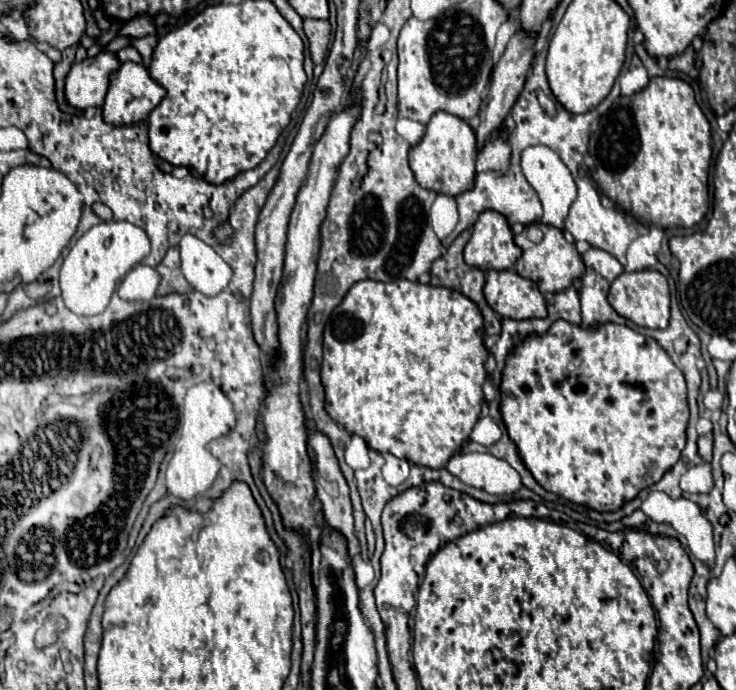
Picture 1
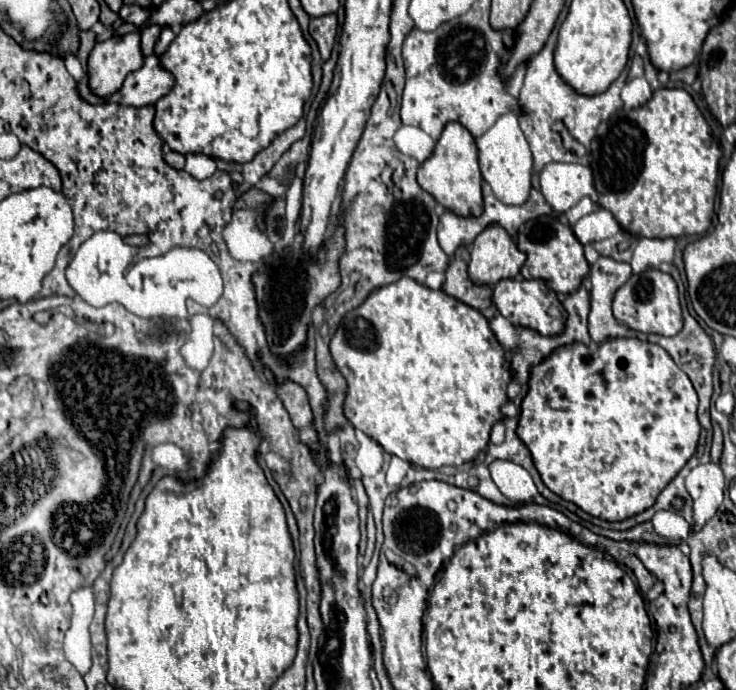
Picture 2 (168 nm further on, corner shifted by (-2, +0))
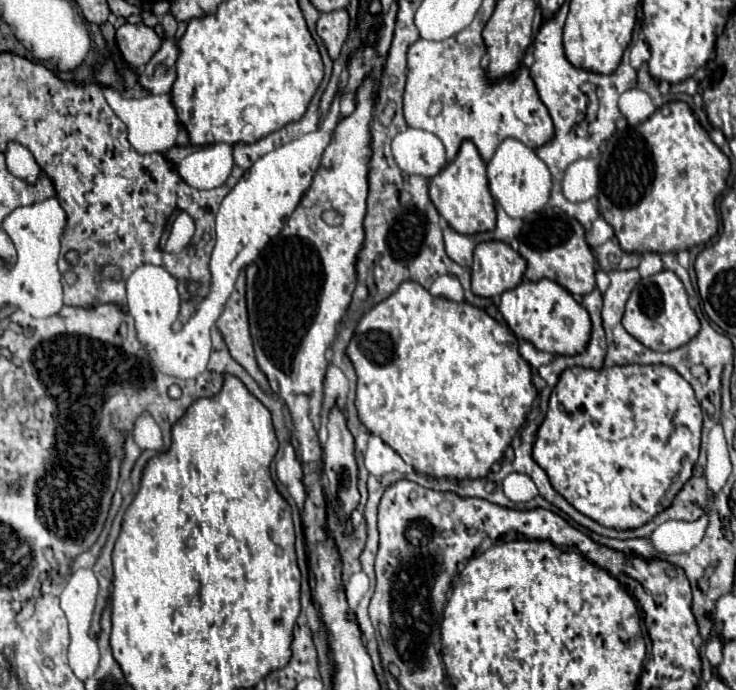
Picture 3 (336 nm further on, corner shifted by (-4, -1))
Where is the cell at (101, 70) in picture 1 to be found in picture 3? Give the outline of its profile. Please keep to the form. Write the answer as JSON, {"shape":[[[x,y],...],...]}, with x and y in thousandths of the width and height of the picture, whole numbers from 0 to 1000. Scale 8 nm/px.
{"shape":[[[168,33],[158,45],[158,57],[171,91],[179,97],[196,97],[220,65],[212,45],[196,33]]]}

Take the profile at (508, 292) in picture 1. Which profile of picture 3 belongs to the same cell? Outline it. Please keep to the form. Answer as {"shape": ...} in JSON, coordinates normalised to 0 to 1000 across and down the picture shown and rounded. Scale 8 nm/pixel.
{"shape":[[[712,407],[701,419],[688,422],[679,436],[679,451],[696,483],[720,494],[728,506],[750,514],[785,514],[796,509],[802,494],[804,468],[799,451],[755,407]]]}

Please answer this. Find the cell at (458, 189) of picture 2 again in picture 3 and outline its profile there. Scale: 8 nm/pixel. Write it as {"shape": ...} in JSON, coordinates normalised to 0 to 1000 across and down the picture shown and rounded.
{"shape":[[[630,204],[622,219],[622,228],[609,236],[603,248],[584,259],[584,291],[590,294],[595,309],[611,323],[611,329],[628,341],[658,338],[674,329],[674,303],[663,274],[660,236],[655,233],[644,207]]]}

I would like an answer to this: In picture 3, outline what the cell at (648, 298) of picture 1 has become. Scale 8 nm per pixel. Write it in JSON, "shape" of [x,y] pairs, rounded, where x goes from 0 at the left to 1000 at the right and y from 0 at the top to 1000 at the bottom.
{"shape":[[[908,390],[880,404],[870,404],[851,439],[845,471],[859,488],[864,488],[872,500],[878,500],[886,509],[921,506],[951,480],[951,465],[943,448],[935,442],[935,428],[927,407],[918,401],[918,396]]]}

